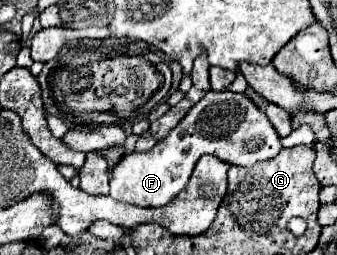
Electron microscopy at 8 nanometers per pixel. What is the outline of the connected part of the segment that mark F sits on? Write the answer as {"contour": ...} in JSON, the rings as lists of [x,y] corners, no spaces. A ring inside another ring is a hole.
{"contour":[[[210,90],[182,118],[168,138],[156,144],[150,152],[130,152],[116,164],[110,174],[110,196],[134,206],[164,206],[184,190],[196,162],[204,154],[212,154],[232,166],[252,166],[274,158],[280,150],[282,144],[278,132],[248,96],[230,90]]]}

